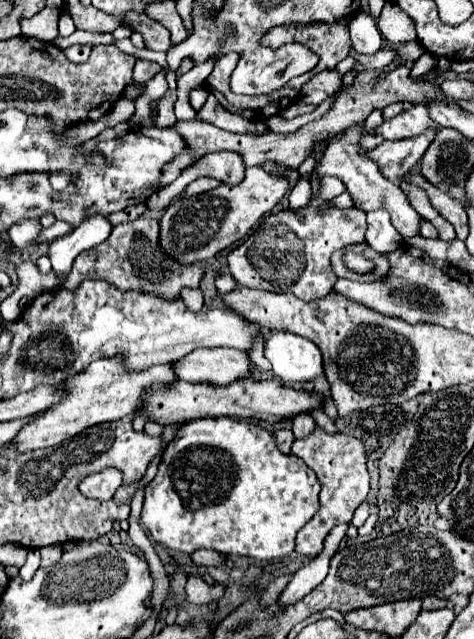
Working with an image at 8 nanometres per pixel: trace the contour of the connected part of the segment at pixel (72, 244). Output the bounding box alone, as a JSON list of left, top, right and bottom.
[47,213,113,279]

